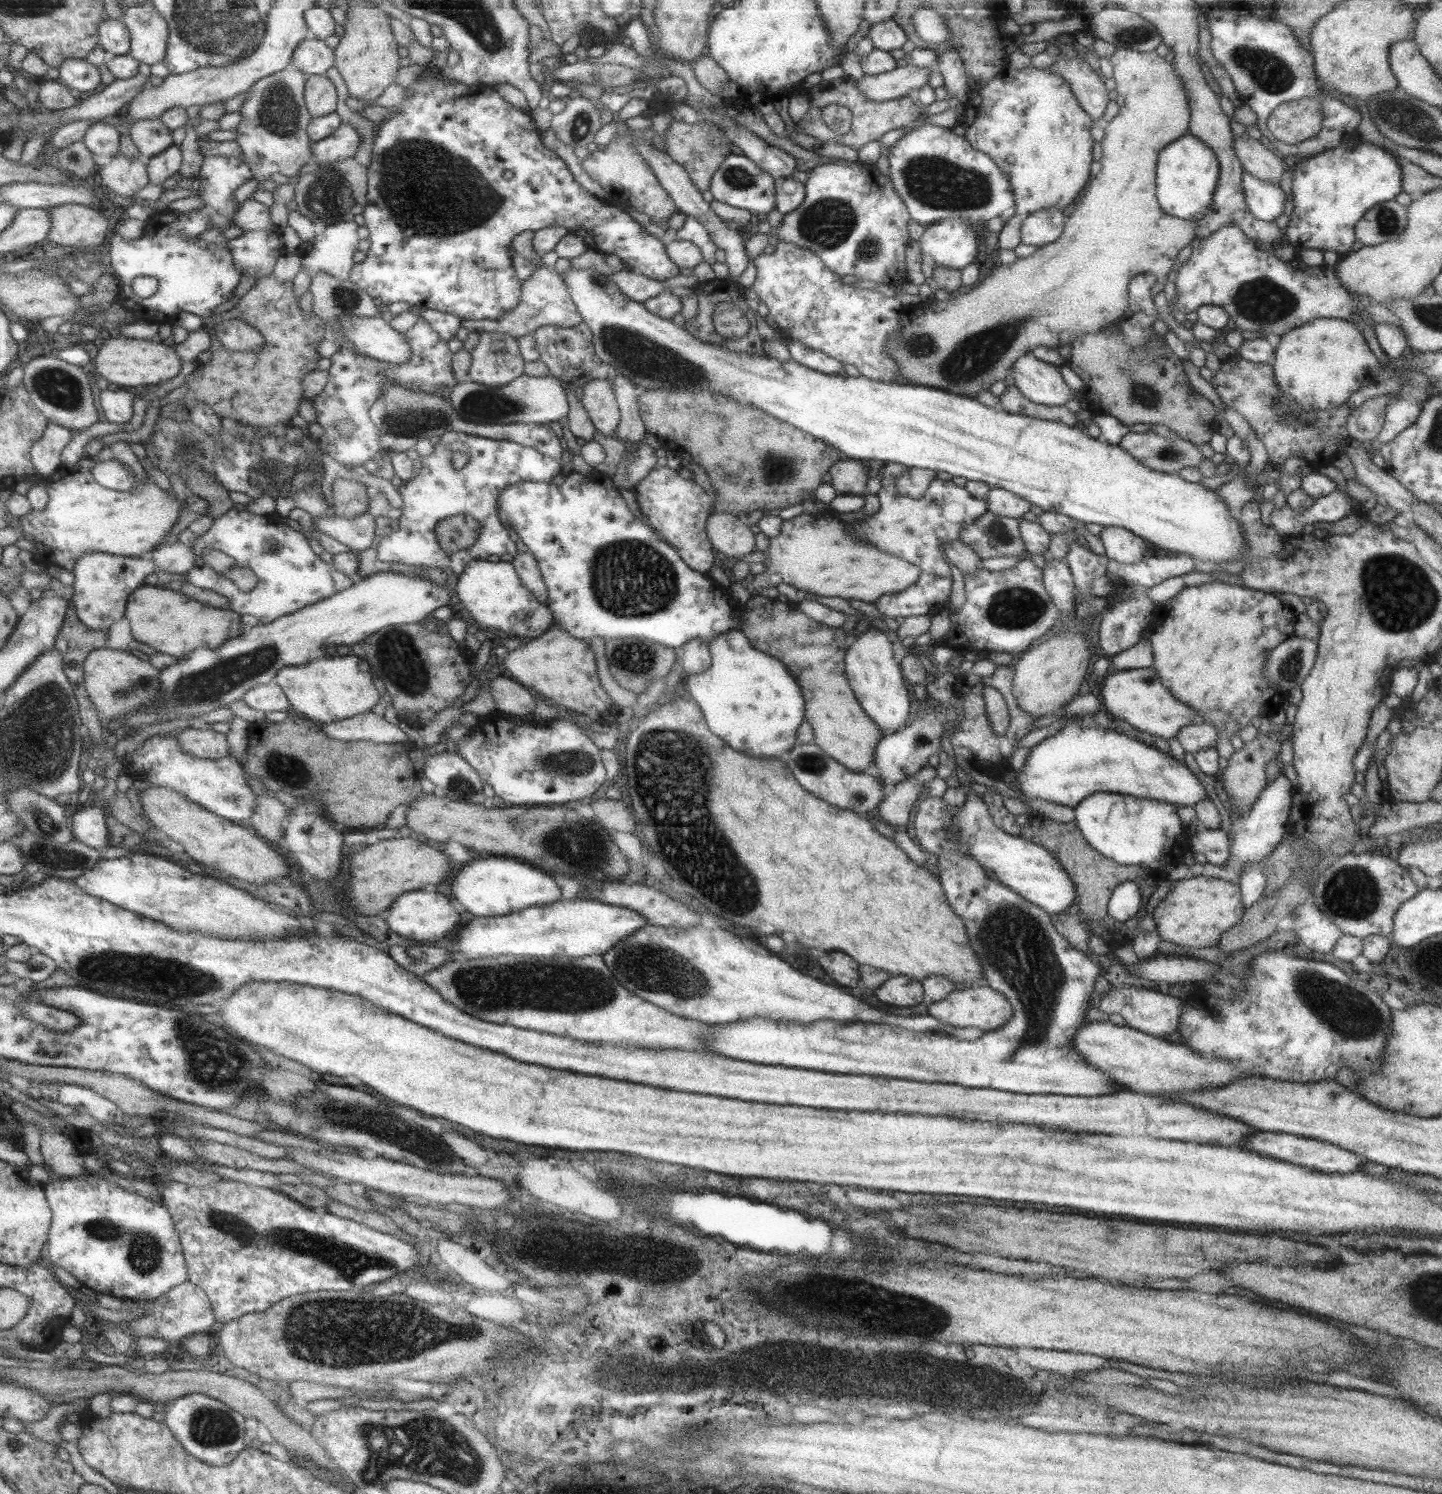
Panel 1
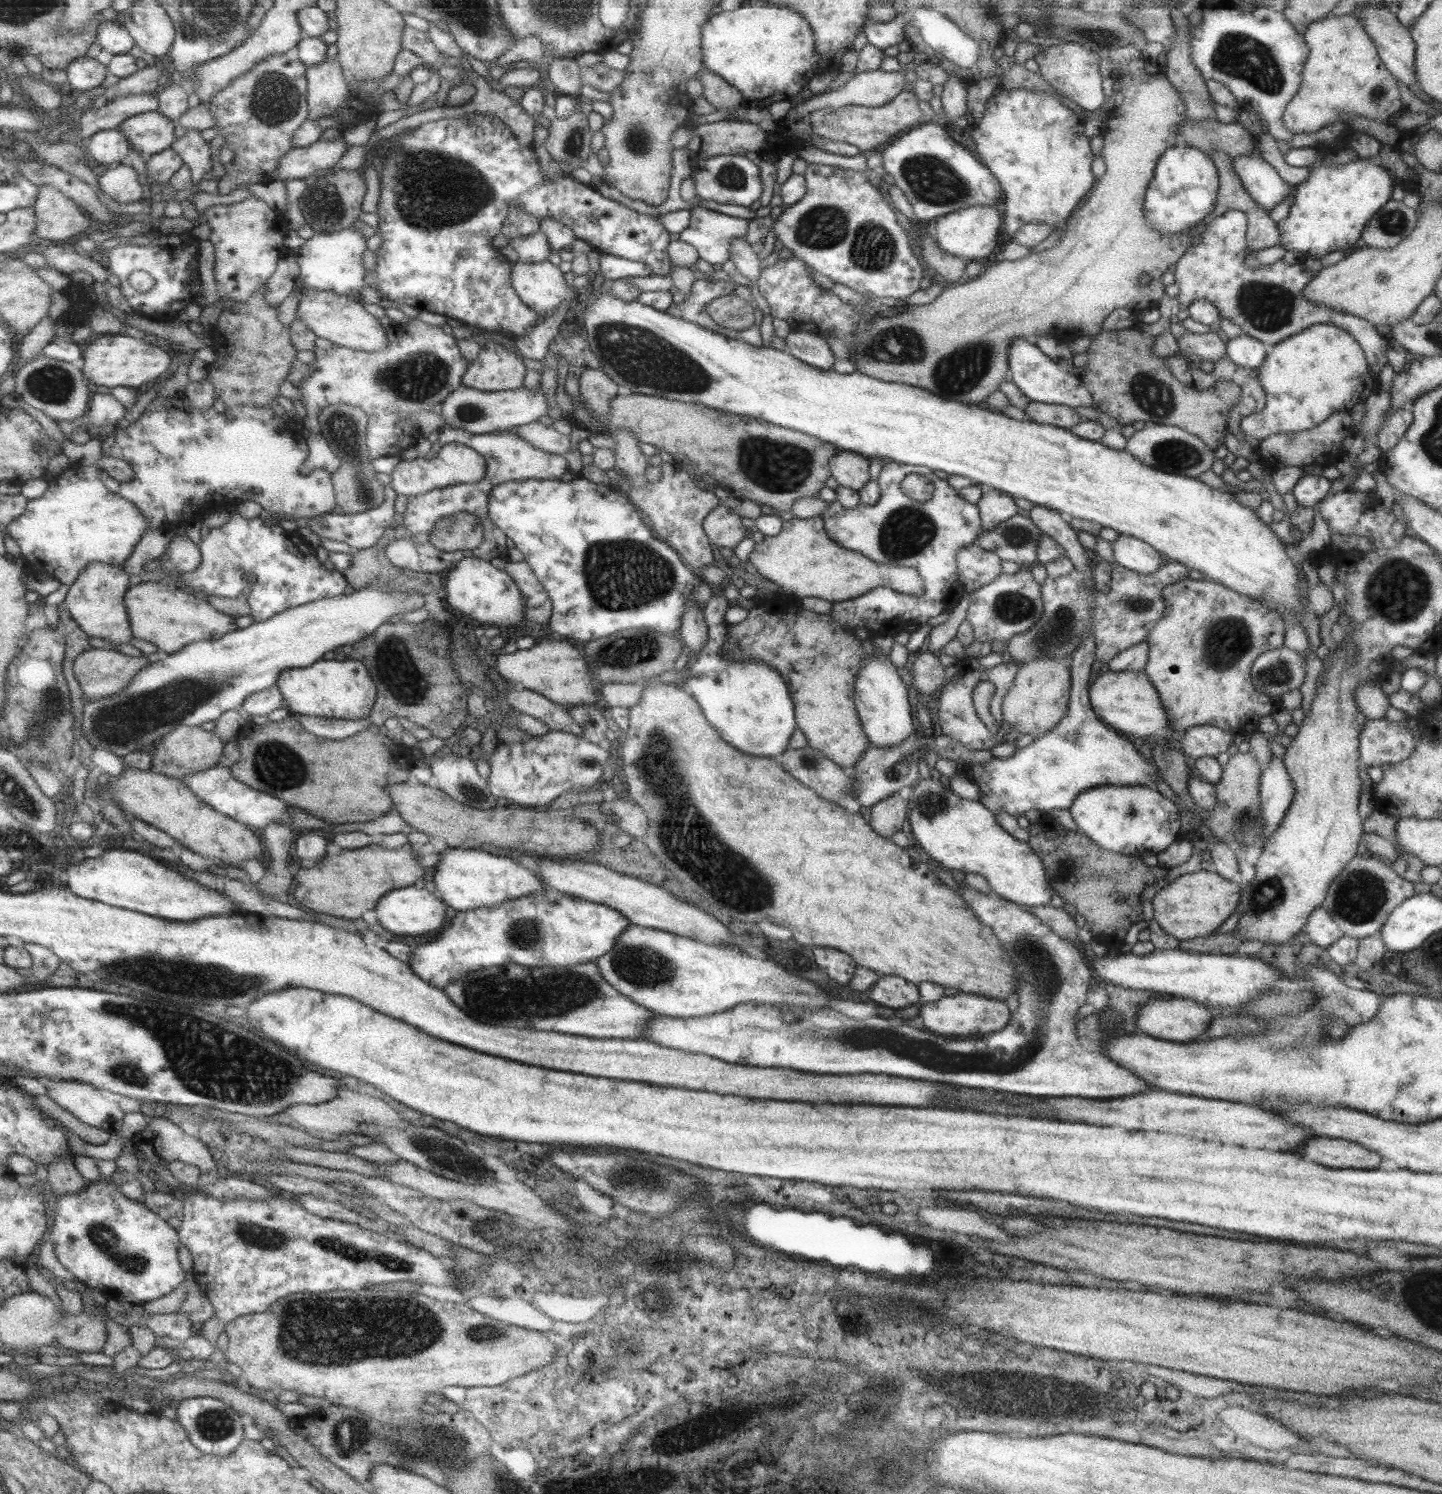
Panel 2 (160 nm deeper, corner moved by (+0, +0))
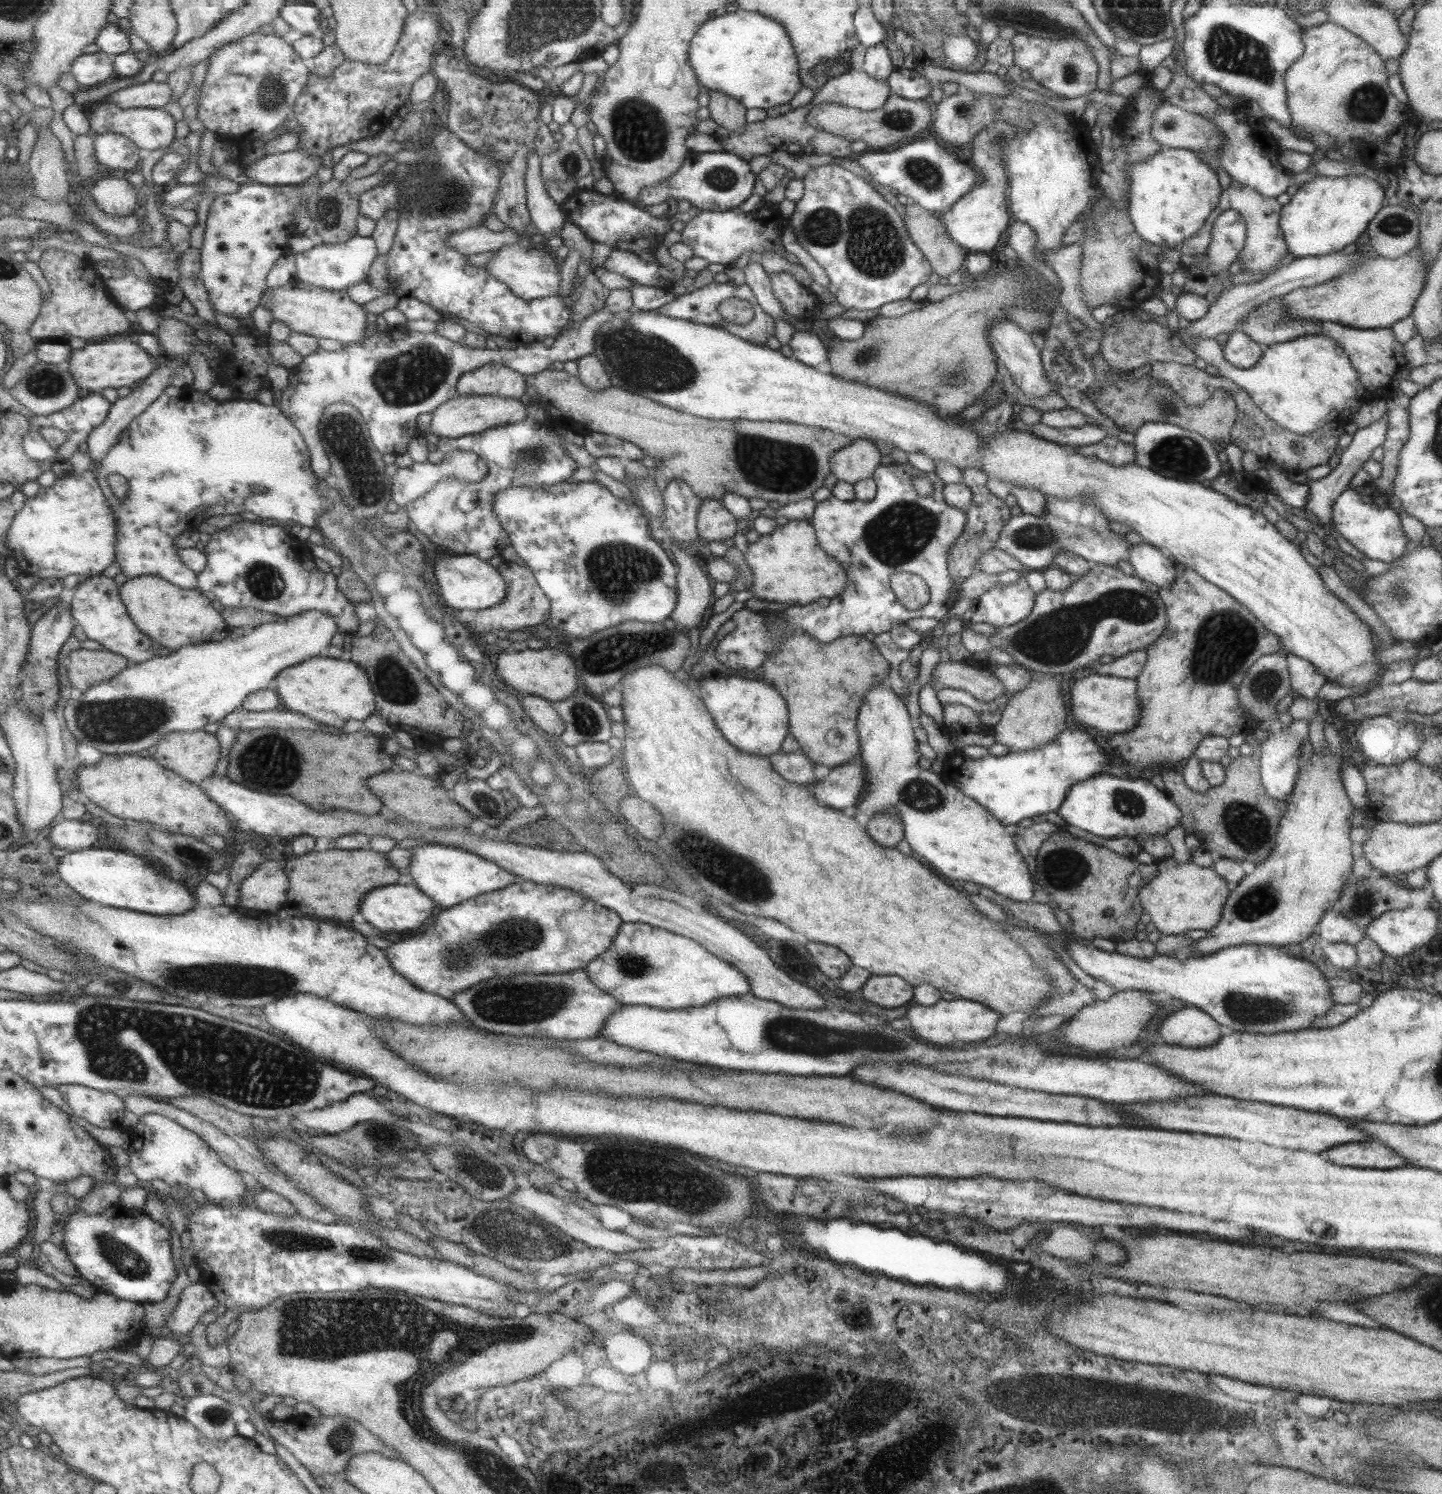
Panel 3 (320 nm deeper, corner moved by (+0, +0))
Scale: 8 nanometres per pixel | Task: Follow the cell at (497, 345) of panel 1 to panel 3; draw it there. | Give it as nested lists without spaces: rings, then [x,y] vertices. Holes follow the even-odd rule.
[[[484,364],[457,379],[455,396],[495,396],[516,400],[523,399],[526,387],[523,374],[503,364]]]

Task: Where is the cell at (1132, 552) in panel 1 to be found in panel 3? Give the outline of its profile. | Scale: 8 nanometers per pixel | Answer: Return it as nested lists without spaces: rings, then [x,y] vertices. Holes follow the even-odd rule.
[[[1143,542],[1131,545],[1129,564],[1137,577],[1154,588],[1171,588],[1174,583],[1175,563],[1159,549]]]

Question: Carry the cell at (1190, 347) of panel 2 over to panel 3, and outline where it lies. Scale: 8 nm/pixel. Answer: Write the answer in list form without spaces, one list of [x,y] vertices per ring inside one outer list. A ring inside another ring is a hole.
[[[1321,335],[1297,336],[1286,342],[1269,345],[1263,351],[1261,358],[1251,368],[1235,368],[1224,358],[1222,346],[1214,339],[1193,339],[1193,353],[1207,365],[1214,366],[1218,374],[1234,382],[1239,388],[1245,389],[1253,404],[1263,412],[1269,420],[1300,435],[1309,435],[1317,428],[1321,428],[1331,421],[1342,421],[1355,414],[1362,404],[1367,403],[1367,394],[1361,386],[1355,369],[1349,362],[1343,349],[1329,337]]]

